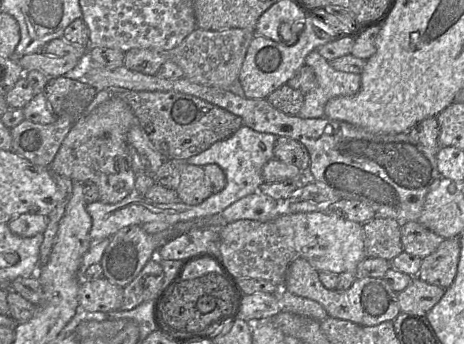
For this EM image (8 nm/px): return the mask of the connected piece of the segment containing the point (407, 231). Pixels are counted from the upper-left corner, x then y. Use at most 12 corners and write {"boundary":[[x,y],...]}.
{"boundary":[[419,222],[401,223],[403,252],[424,259],[443,237]]}

